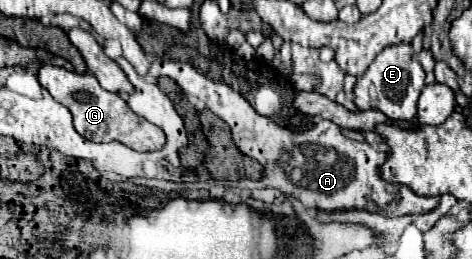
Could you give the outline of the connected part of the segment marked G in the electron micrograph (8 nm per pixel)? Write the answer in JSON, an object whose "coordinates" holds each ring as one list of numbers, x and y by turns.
{"coordinates":[[43,64,39,68,39,84,57,100,61,102,65,108,69,108,69,112,73,114,73,126,75,130,91,140,91,142,121,142,137,152,151,152,151,150,161,150,165,144,165,134,161,128,157,128,155,124,147,122,145,118,139,118,137,114,131,112,131,108,127,106,127,102,113,92,107,92,99,86,97,78,91,74,77,74,77,72,69,72,65,68,59,66,51,66,51,64]]}

